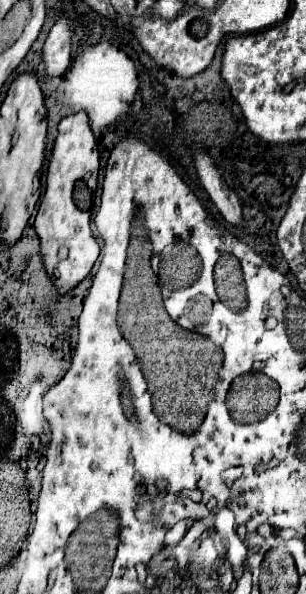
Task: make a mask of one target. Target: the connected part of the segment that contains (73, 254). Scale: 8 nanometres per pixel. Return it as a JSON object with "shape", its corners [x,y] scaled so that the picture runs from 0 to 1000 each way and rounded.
{"shape":[[[245,190],[212,197],[193,207],[193,227],[180,234],[180,247],[167,254],[154,278],[147,328],[134,335],[108,379],[134,406],[141,449],[160,470],[173,473],[186,493],[199,497],[252,483],[291,463],[324,433],[324,409],[297,392],[297,359],[265,355],[239,338],[245,308],[271,305],[284,291],[310,298],[317,288],[324,288],[324,251],[291,214],[291,197],[278,197],[278,190]]]}

